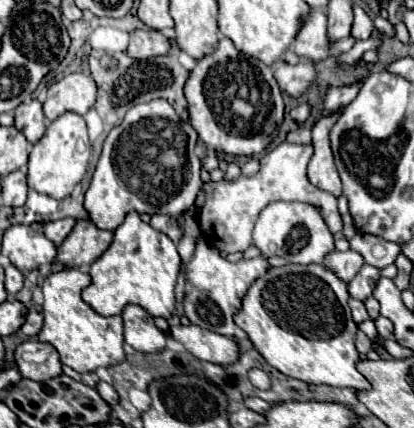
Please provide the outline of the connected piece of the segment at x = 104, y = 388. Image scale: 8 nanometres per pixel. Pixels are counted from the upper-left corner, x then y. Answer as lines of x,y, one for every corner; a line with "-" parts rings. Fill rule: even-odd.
99,382
97,384
97,392
101,394
101,398
107,402
107,404
117,404
119,401
119,395
116,392
115,388
107,382

